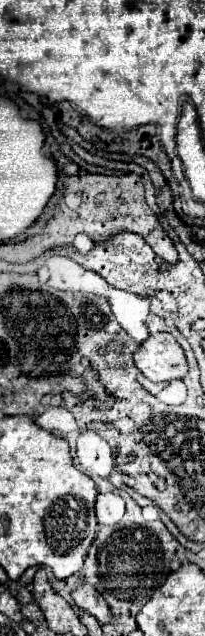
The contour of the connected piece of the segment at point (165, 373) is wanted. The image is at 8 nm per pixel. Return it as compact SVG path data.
M169 332L149 336L135 352L135 364L153 382L179 380L189 372L185 352Z

